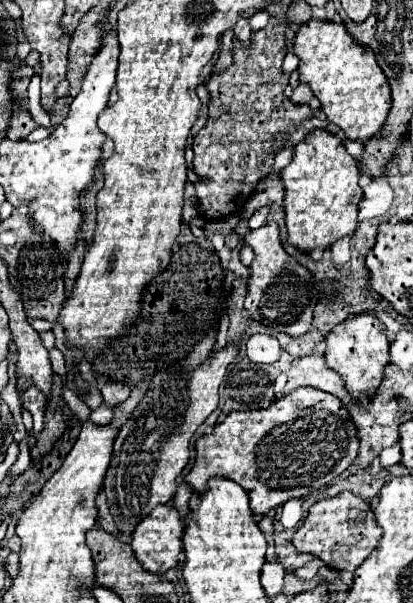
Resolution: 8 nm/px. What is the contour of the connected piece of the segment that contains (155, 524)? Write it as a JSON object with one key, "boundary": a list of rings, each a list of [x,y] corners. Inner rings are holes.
{"boundary":[[[160,504],[160,508],[154,508],[134,530],[132,550],[148,572],[164,574],[166,570],[178,564],[178,554],[182,550],[182,534],[184,534],[184,528],[182,528],[178,510],[170,504]]]}

